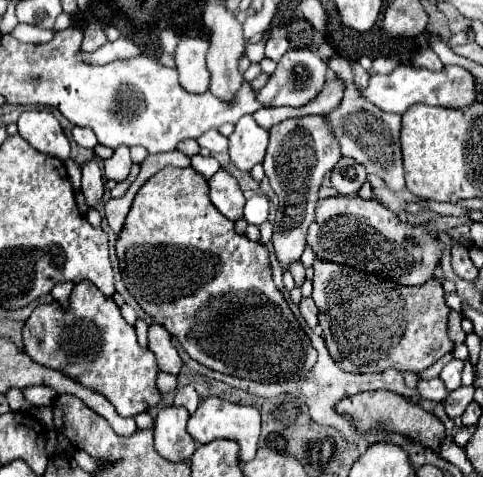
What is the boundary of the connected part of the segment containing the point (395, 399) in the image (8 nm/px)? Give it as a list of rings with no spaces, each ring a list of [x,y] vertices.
[[[373,390],[373,392],[361,392],[357,396],[349,396],[337,404],[337,412],[349,416],[355,422],[357,430],[361,432],[367,432],[369,426],[373,428],[375,424],[383,424],[385,430],[399,432],[415,442],[421,442],[425,448],[431,448],[431,450],[439,450],[441,440],[445,440],[445,426],[433,412],[423,410],[411,398],[405,398],[391,390]]]

